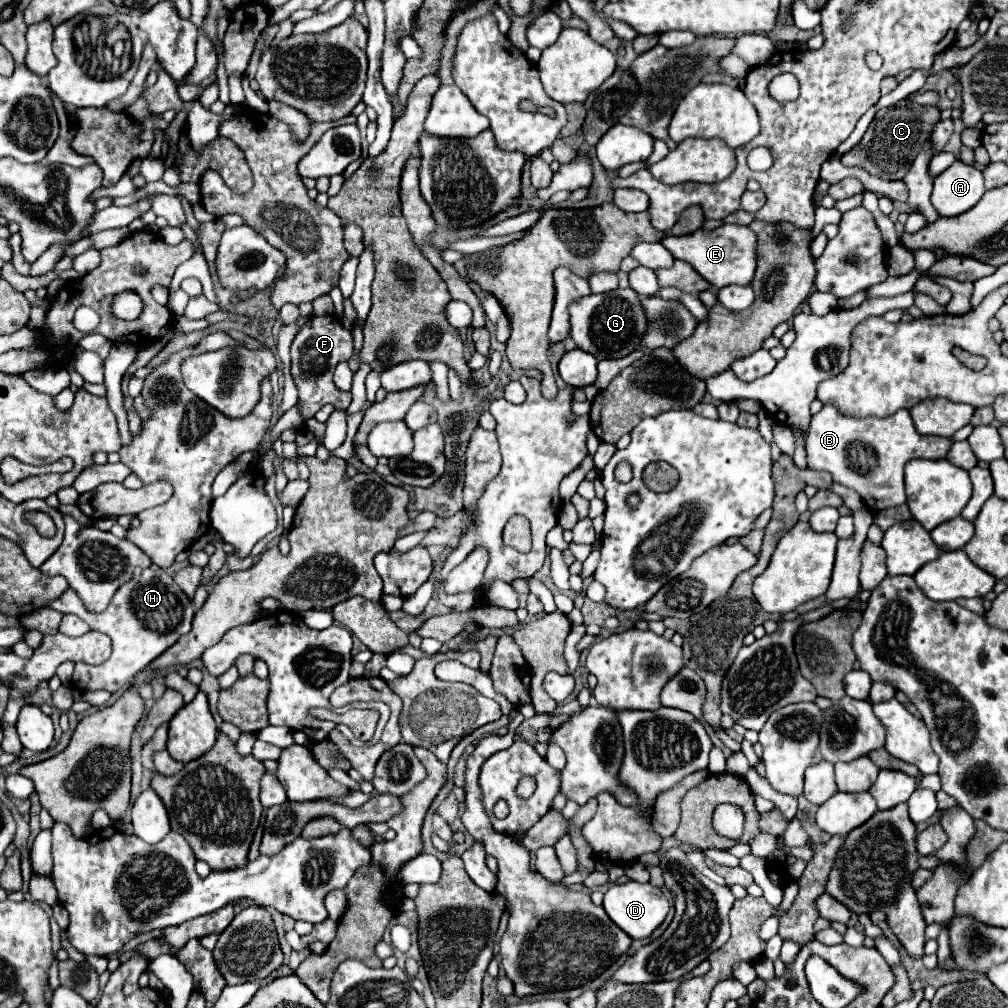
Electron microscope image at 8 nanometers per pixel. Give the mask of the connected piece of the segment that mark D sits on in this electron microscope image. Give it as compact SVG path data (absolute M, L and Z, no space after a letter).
M625 882L625 884L613 884L603 898L603 908L609 914L609 918L623 930L627 932L633 940L643 940L651 936L655 928L661 926L669 912L669 902L663 896L661 888L655 888L651 884L639 884L639 882Z

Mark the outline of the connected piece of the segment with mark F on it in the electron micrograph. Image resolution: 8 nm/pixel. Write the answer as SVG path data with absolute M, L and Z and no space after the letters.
M311 316L297 332L291 344L291 374L299 388L299 400L303 402L303 418L315 416L323 404L333 404L337 410L345 410L351 402L351 394L343 392L333 382L333 370L341 360L353 356L353 336L343 328L337 316Z

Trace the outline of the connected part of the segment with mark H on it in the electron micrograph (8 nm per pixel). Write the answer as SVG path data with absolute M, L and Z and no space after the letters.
M157 566L145 568L139 580L125 582L115 592L109 608L101 614L89 612L85 608L85 604L81 602L81 598L77 596L77 592L73 592L71 588L67 588L57 600L53 600L53 604L47 604L47 606L55 608L63 614L67 614L67 612L75 614L81 620L85 620L89 624L89 628L101 630L103 634L107 634L111 638L113 652L107 662L103 662L99 666L89 666L89 664L77 662L75 672L73 672L73 682L77 688L109 690L113 693L111 704L123 695L122 689L131 684L131 680L135 678L135 674L139 670L143 670L151 660L155 660L161 652L165 652L171 644L175 644L179 640L179 636L183 636L191 630L191 620L195 614L191 608L191 600L181 592L181 588L177 588L173 578Z

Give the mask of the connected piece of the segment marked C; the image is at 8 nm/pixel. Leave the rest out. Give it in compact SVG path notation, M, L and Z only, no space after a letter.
M909 98L897 102L895 106L881 108L869 124L861 142L841 156L841 164L865 168L869 174L879 176L883 180L901 180L939 120L941 114L937 106L921 106Z

